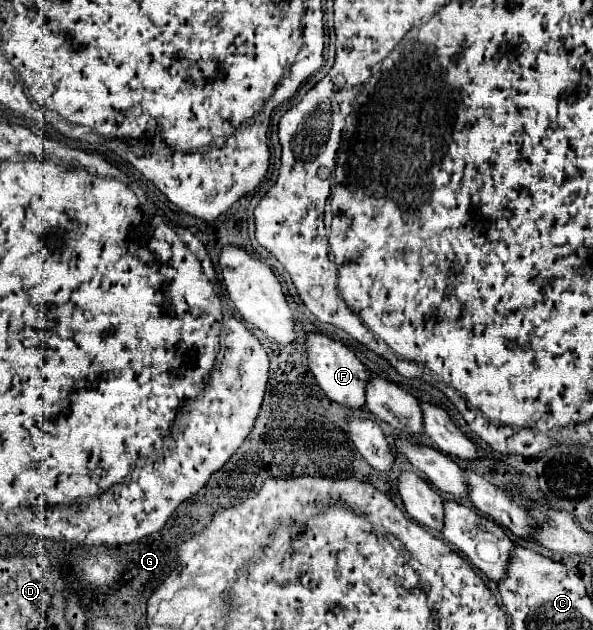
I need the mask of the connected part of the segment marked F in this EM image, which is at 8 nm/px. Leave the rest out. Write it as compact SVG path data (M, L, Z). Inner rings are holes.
M308 334L306 350L308 350L310 370L312 370L318 386L324 390L324 394L332 402L338 402L350 410L358 410L358 408L366 406L366 390L364 388L370 380L370 374L368 374L366 366L356 358L352 348L348 348L342 342L330 340L328 336L322 336L322 334Z

